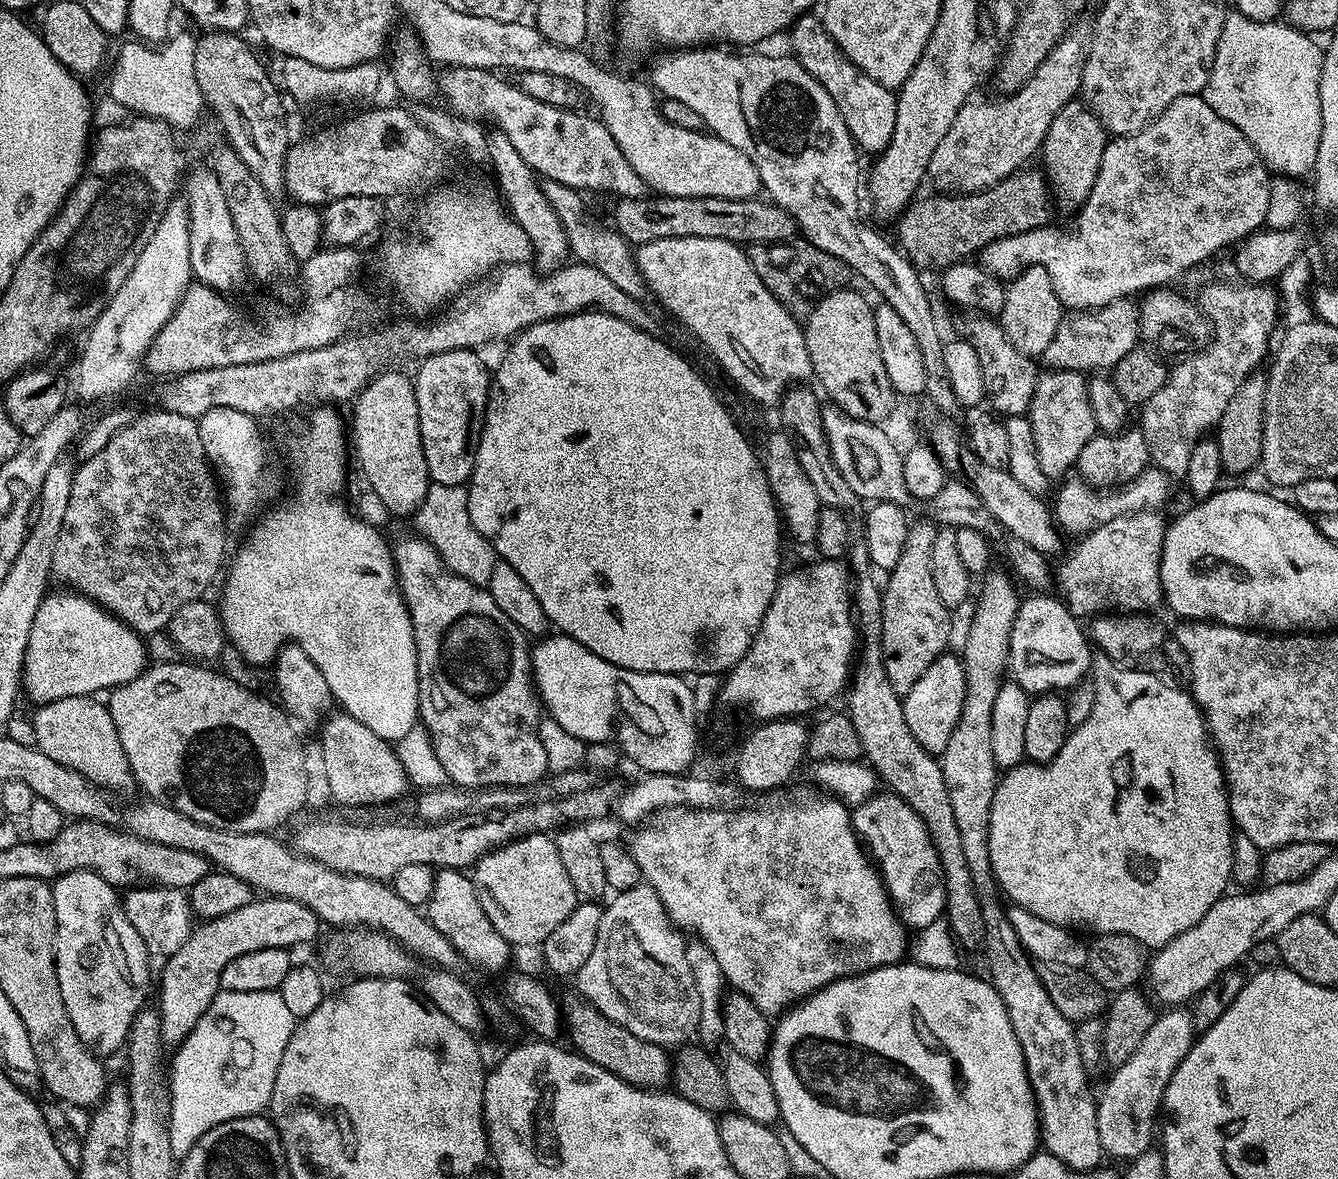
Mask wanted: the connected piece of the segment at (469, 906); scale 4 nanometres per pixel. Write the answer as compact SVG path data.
M442 868L436 872L434 890L426 905L426 915L437 930L441 932L462 954L462 958L473 969L485 968L488 972L496 972L508 964L510 945L498 930L494 930L494 922L486 918L486 910L482 910L480 892L476 888L475 879L467 871L459 868Z

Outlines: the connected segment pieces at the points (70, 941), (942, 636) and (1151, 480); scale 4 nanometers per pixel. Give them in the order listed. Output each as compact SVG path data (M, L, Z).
M80 868L55 877L51 886L56 919L56 973L62 1002L81 1042L97 1056L108 1058L111 1052L125 1047L136 1013L145 1007L150 957L142 938L138 938L138 930L126 918L121 893L97 872Z
M927 519L920 520L909 527L906 534L906 547L898 566L887 573L882 591L882 650L884 651L884 669L890 686L898 693L909 692L930 670L930 662L945 655L948 639L952 636L953 613L938 598L934 586L934 574L930 570L930 550L934 550L934 538L937 525Z
M1149 466L1138 478L1128 484L1122 484L1115 490L1104 490L1091 485L1083 478L1068 478L1059 485L1054 503L1054 520L1065 533L1079 537L1087 534L1099 524L1110 522L1116 516L1132 516L1136 512L1160 510L1168 500L1170 477L1161 468Z

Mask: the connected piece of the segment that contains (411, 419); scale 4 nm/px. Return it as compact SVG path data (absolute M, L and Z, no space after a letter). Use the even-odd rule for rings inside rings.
M385 370L365 386L360 395L355 397L350 420L350 448L354 460L360 463L360 472L368 479L374 495L388 512L396 516L411 517L423 504L430 485L426 470L426 454L422 450L422 434L418 422L418 402L416 385L411 375L403 376L400 370Z

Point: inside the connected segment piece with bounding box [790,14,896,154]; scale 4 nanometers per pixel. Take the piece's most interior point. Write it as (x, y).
(868, 108)

